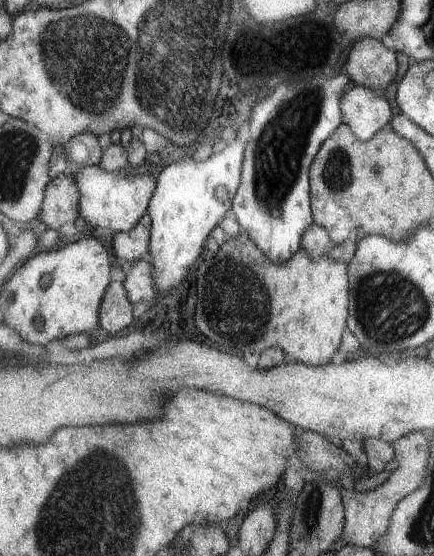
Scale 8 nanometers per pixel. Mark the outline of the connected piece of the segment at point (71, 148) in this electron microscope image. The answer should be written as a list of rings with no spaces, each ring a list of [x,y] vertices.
[[[83,132],[73,136],[62,144],[68,168],[78,169],[83,166],[97,166],[102,150],[97,144],[97,136]]]

